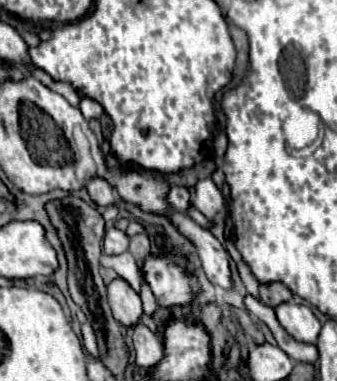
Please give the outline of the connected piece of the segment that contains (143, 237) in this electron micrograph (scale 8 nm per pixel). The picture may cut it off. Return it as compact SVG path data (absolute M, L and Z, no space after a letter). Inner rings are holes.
M137 234L137 236L133 236L133 238L131 238L129 252L135 256L137 264L141 266L141 262L143 262L145 256L149 254L149 238L147 238L147 234Z

